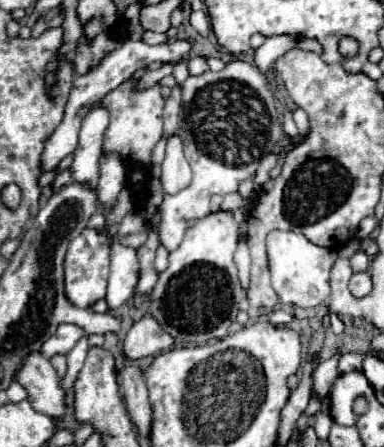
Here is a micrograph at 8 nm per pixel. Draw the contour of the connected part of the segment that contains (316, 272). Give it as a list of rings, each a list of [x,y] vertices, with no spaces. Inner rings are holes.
[[[273,230],[267,236],[267,256],[269,256],[271,284],[281,302],[309,308],[309,306],[319,306],[329,298],[329,272],[337,260],[335,250],[317,246],[303,234]]]

